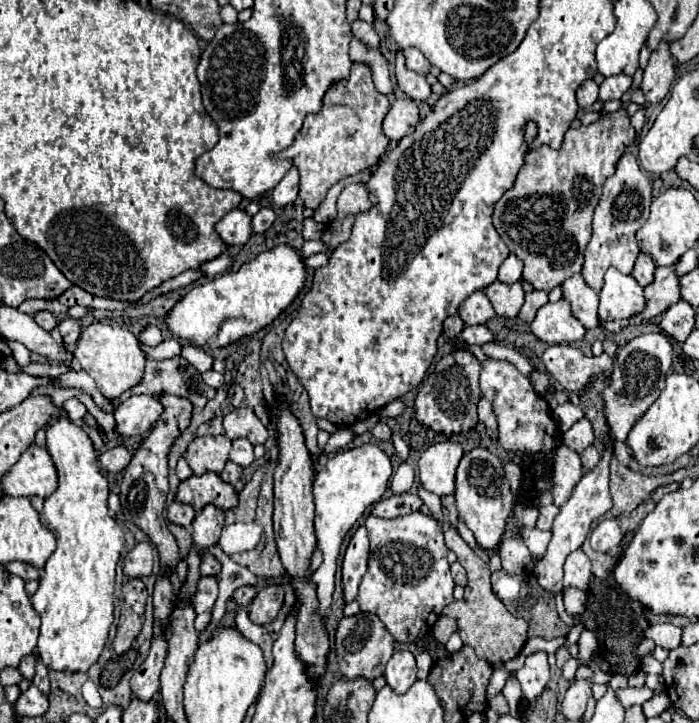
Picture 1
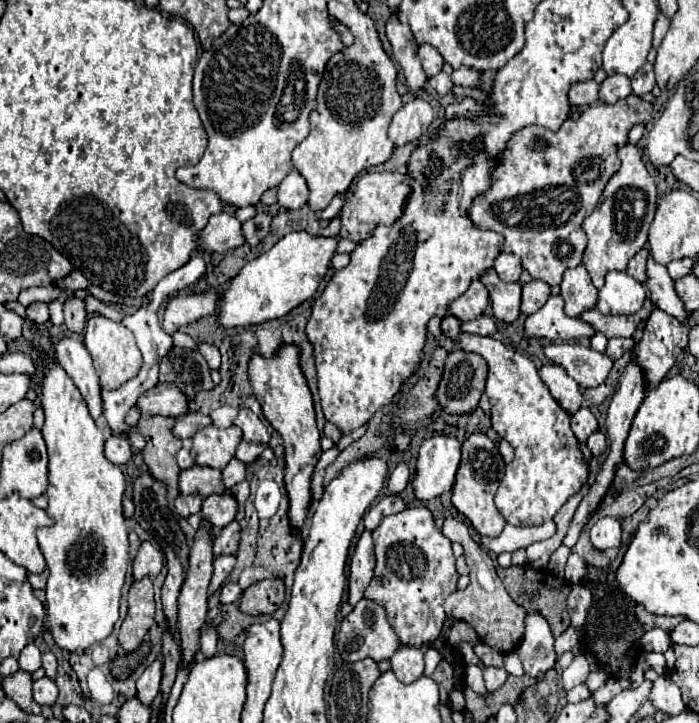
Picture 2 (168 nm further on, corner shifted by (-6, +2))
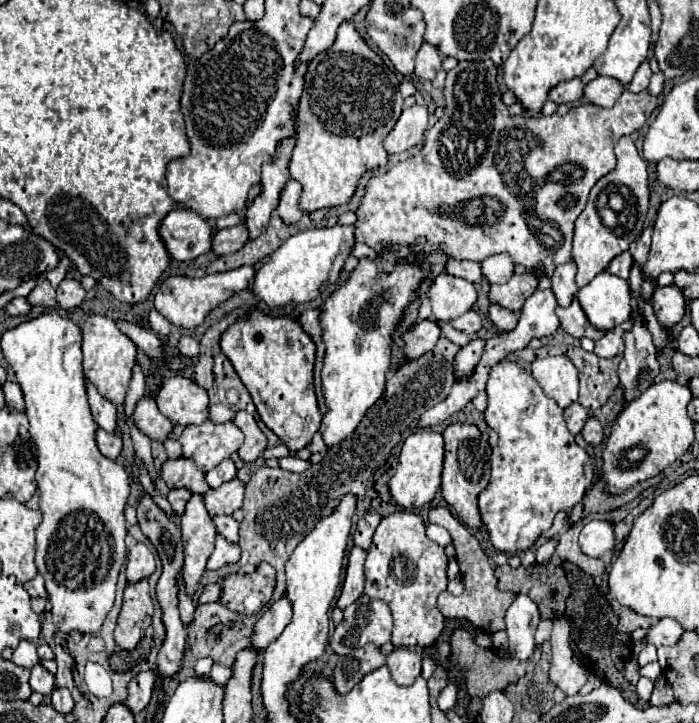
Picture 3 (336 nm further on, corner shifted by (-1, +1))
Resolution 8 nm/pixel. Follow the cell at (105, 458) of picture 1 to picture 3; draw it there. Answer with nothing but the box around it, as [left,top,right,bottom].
[96,429,122,459]

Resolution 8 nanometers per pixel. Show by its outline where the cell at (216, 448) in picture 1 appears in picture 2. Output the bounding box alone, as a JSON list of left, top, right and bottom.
[191,426,241,470]

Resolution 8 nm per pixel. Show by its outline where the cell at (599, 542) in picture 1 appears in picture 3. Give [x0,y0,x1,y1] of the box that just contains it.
[580,521,614,557]

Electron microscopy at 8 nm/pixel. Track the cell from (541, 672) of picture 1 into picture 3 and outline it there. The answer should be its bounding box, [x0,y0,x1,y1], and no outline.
[506,593,540,659]

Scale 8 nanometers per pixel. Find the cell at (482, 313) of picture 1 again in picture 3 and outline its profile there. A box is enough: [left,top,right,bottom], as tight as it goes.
[428,273,476,321]

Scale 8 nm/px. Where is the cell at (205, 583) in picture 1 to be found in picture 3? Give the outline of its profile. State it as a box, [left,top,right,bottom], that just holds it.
[208,535,240,569]

